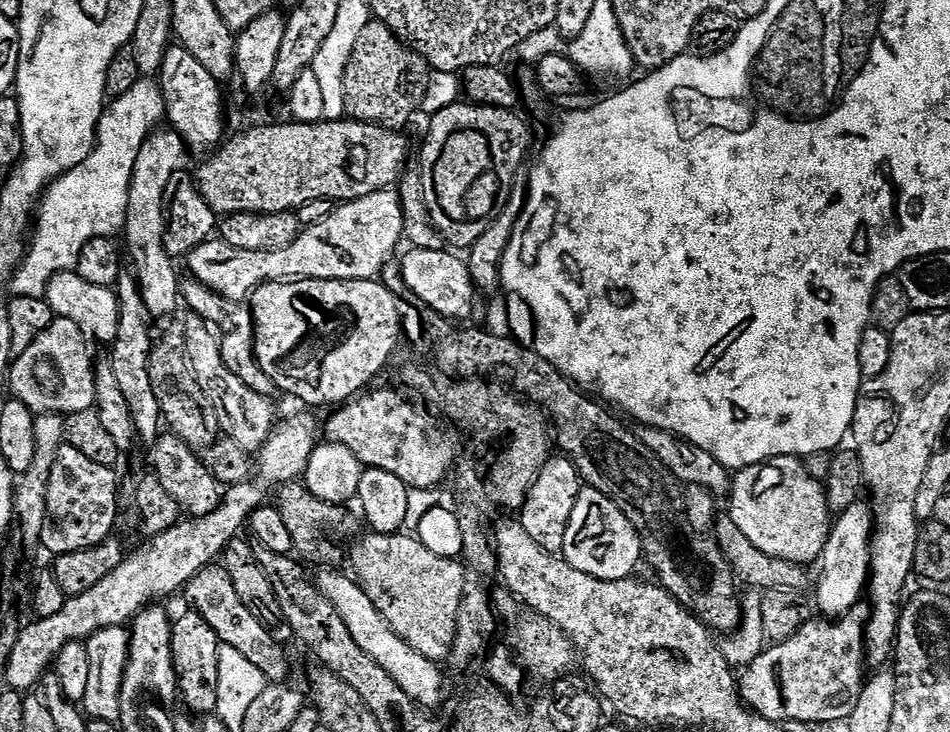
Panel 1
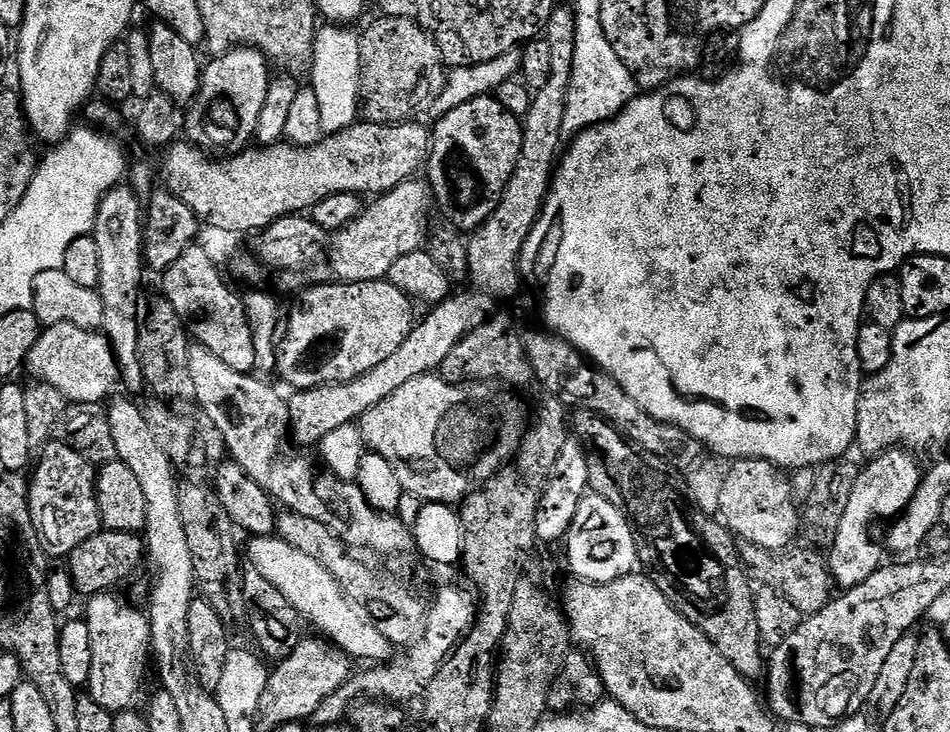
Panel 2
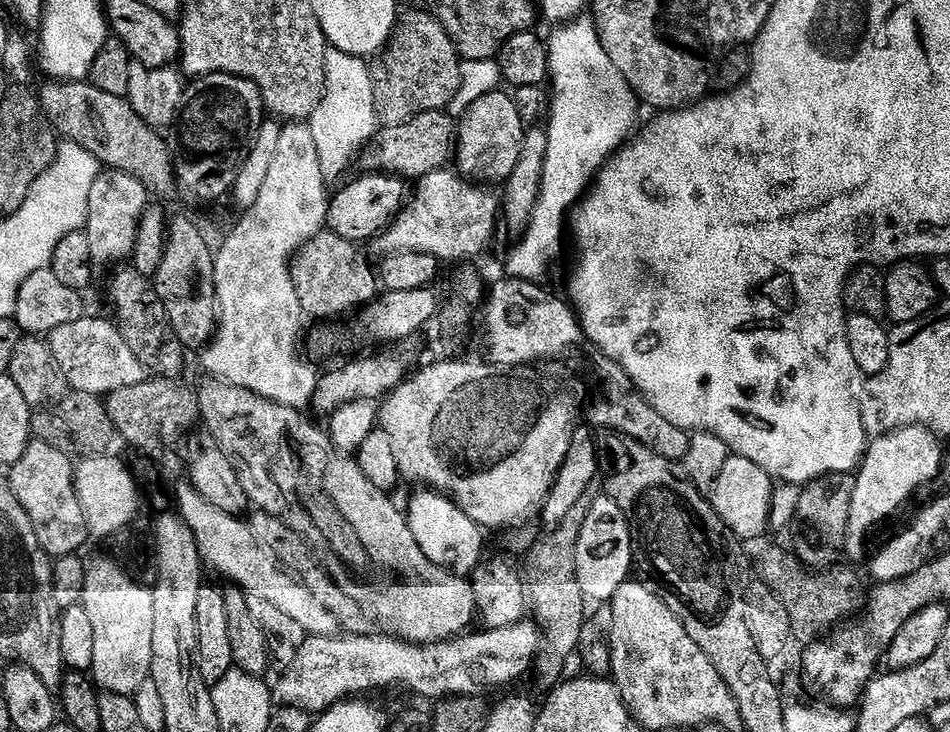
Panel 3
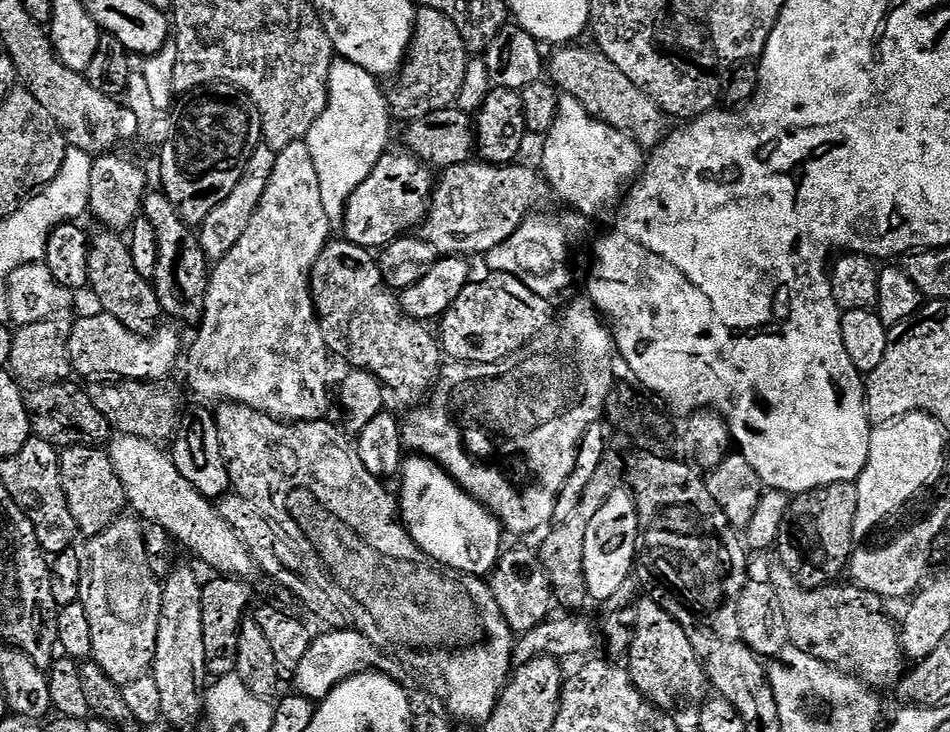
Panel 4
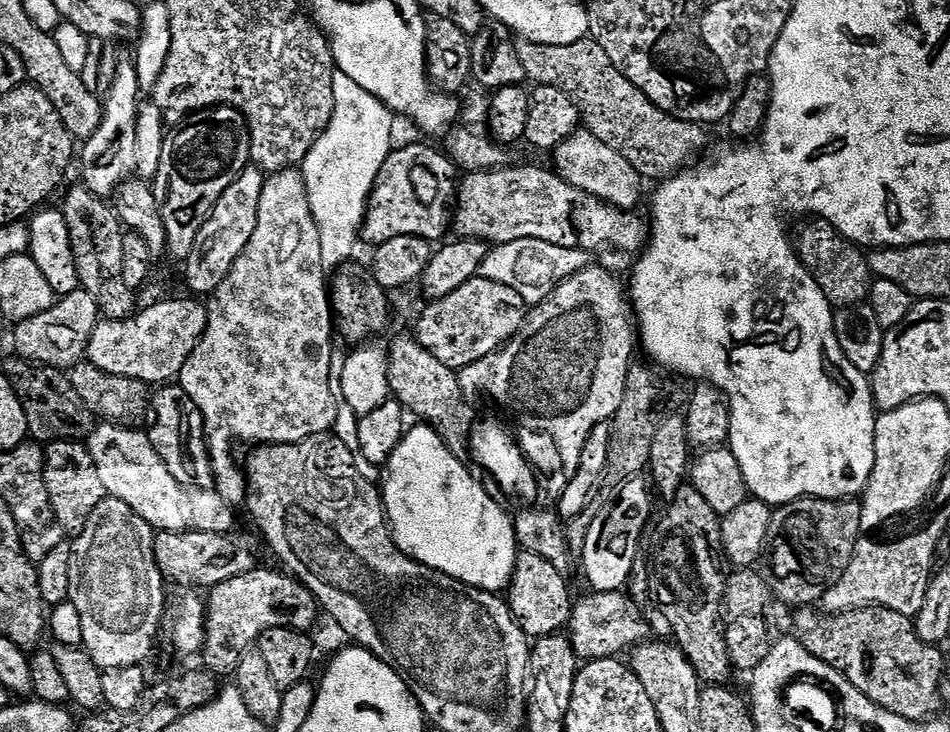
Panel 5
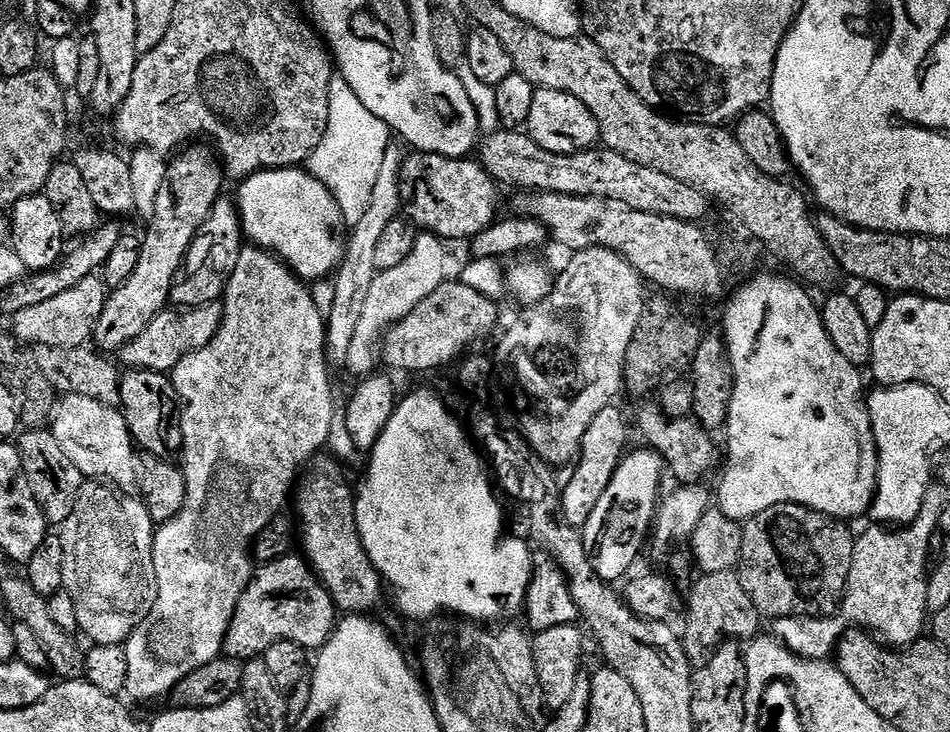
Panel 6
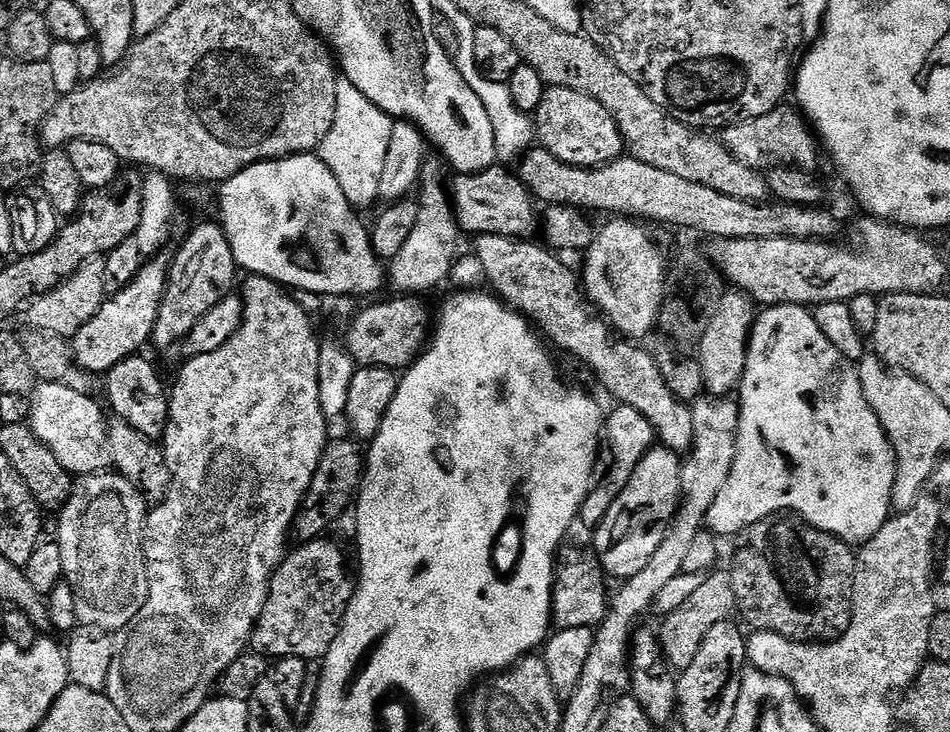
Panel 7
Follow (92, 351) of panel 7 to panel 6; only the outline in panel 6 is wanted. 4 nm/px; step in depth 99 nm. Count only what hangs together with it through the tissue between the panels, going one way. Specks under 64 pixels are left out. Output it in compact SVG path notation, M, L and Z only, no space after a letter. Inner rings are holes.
M211 147L208 148L196 148L189 154L188 160L172 160L167 165L163 207L151 218L147 225L148 233L143 233L137 269L130 281L109 295L96 323L92 340L99 351L106 354L121 351L167 307L173 280L181 271L198 230L206 222L217 200L221 199L223 192L220 191L226 185L221 157Z

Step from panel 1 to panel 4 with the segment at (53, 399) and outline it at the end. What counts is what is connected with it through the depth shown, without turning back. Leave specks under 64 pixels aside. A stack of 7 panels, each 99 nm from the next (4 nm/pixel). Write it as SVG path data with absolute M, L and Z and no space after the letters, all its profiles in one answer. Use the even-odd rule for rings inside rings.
M101 311L100 316L84 316L77 324L71 325L68 333L68 359L72 361L72 372L75 375L90 376L88 378L119 378L120 380L162 380L173 375L172 367L176 359L181 359L180 336L172 328L157 327L151 338L138 336L126 330L118 318L111 316L109 312Z

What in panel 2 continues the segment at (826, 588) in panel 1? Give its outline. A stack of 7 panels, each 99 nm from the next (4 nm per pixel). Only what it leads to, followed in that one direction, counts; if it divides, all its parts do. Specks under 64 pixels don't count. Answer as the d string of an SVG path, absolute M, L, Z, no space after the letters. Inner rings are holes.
M889 450L869 459L868 465L860 468L858 482L854 482L854 494L850 494L846 514L842 514L842 522L838 525L838 538L834 538L832 547L826 552L828 571L841 589L847 590L866 582L866 578L885 563L885 549L872 544L868 527L872 520L880 520L883 516L899 517L912 501L922 479L922 468L916 465L915 459L917 457L911 451Z

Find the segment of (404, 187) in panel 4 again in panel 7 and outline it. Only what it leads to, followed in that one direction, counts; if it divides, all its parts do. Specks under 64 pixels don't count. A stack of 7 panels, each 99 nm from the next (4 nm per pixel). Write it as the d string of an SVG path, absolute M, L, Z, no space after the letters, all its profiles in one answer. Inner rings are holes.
M493 166L490 168L485 168L482 172L473 172L471 174L460 174L456 181L453 182L452 186L450 184L450 197L451 197L451 204L452 208L456 215L456 223L459 224L459 231L461 233L466 234L466 232L472 232L475 237L477 236L484 236L486 234L494 234L495 236L510 236L513 238L528 238L531 237L533 234L532 231L537 231L538 228L538 212L536 216L536 207L538 207L537 201L534 199L531 192L529 192L528 188L522 181L520 181L519 175L513 174L512 176L510 173L507 172L506 169L500 168L504 166Z

